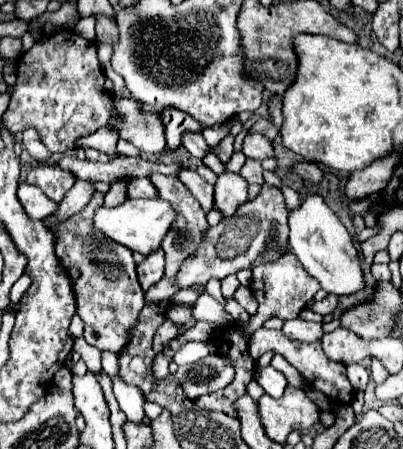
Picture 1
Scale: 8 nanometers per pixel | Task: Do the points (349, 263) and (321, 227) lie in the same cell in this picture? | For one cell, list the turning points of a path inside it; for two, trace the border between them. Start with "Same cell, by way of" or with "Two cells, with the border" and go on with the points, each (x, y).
Same cell, by way of (333, 245)

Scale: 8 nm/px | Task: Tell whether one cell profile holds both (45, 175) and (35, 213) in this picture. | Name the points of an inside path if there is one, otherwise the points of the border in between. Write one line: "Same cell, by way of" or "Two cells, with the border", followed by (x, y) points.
Two cells, with the border (26, 182), (28, 184), (40, 188), (40, 190), (44, 192), (44, 194), (48, 196), (50, 200), (53, 200), (57, 203)

